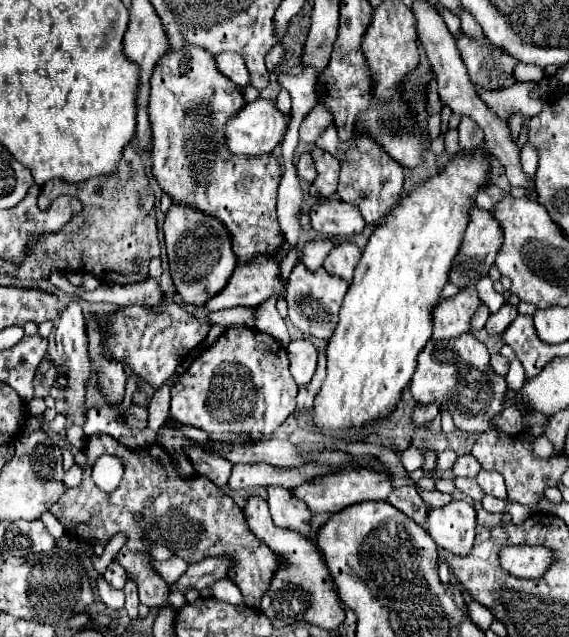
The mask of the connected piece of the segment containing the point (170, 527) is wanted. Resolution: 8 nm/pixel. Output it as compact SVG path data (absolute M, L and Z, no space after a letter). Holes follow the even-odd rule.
M90 435L86 445L88 467L82 473L82 483L74 489L66 489L60 501L52 507L56 519L64 525L64 529L78 537L88 539L92 543L102 541L108 543L112 535L126 533L128 543L120 549L116 561L126 569L130 579L136 579L140 603L148 607L168 607L168 587L164 579L150 567L146 559L146 543L142 535L146 533L152 543L160 543L168 547L172 553L182 557L186 563L200 563L206 557L216 555L236 555L236 567L232 567L232 575L228 575L242 591L248 607L260 607L262 595L268 591L272 575L280 567L280 557L260 541L244 519L242 509L214 483L208 483L202 475L186 481L174 469L174 459L160 449L160 459L150 453L150 449L128 449L120 445L110 435ZM100 455L118 455L124 459L126 469L124 477L112 493L104 493L92 481L92 465ZM142 513L146 519L146 527L138 527L134 515Z

